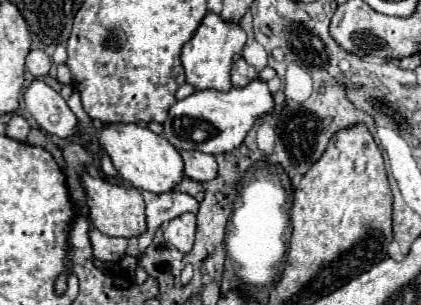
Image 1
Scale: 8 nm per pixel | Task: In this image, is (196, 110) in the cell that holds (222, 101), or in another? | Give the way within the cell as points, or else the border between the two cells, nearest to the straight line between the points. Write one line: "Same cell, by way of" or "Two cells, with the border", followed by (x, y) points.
Same cell, by way of (209, 103)

